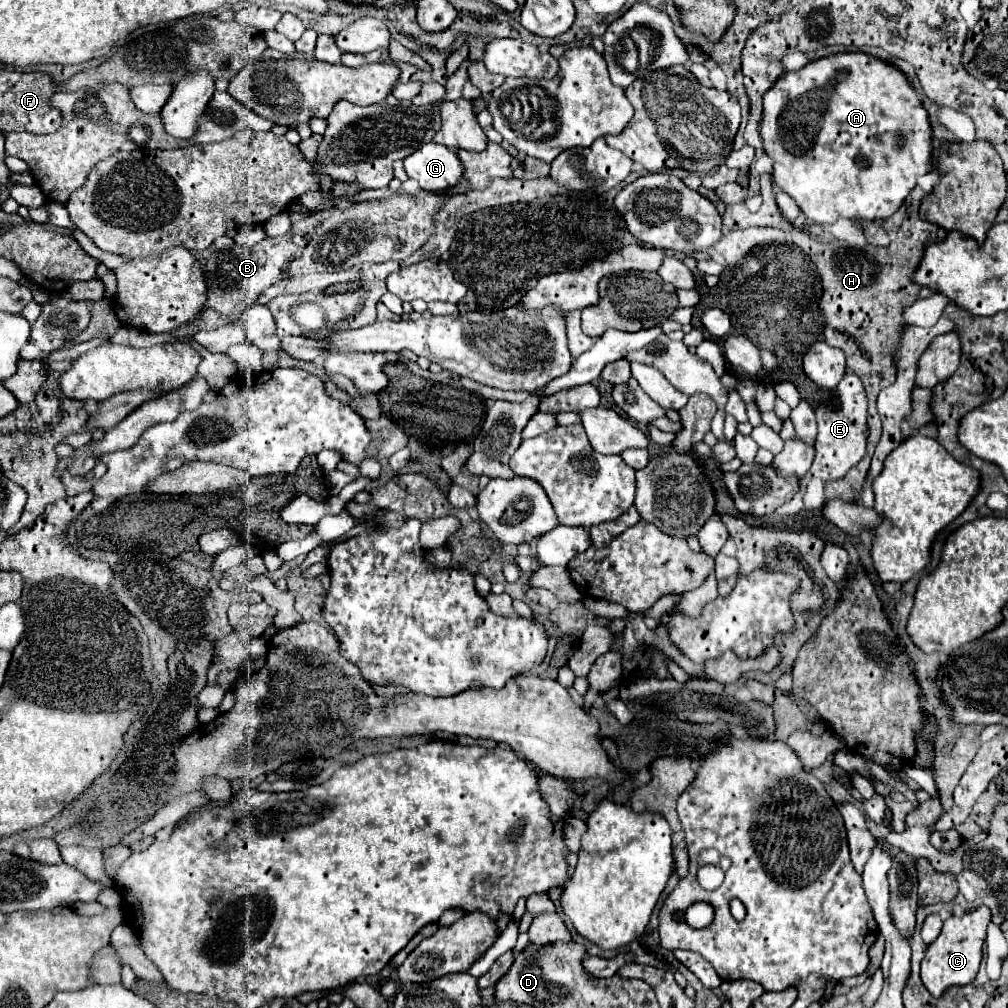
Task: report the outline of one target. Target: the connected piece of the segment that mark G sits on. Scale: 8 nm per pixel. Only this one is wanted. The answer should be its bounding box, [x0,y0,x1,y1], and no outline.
[403,142,463,192]

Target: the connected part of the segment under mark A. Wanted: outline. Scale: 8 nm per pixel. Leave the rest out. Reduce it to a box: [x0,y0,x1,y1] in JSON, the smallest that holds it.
[761,52,937,224]

